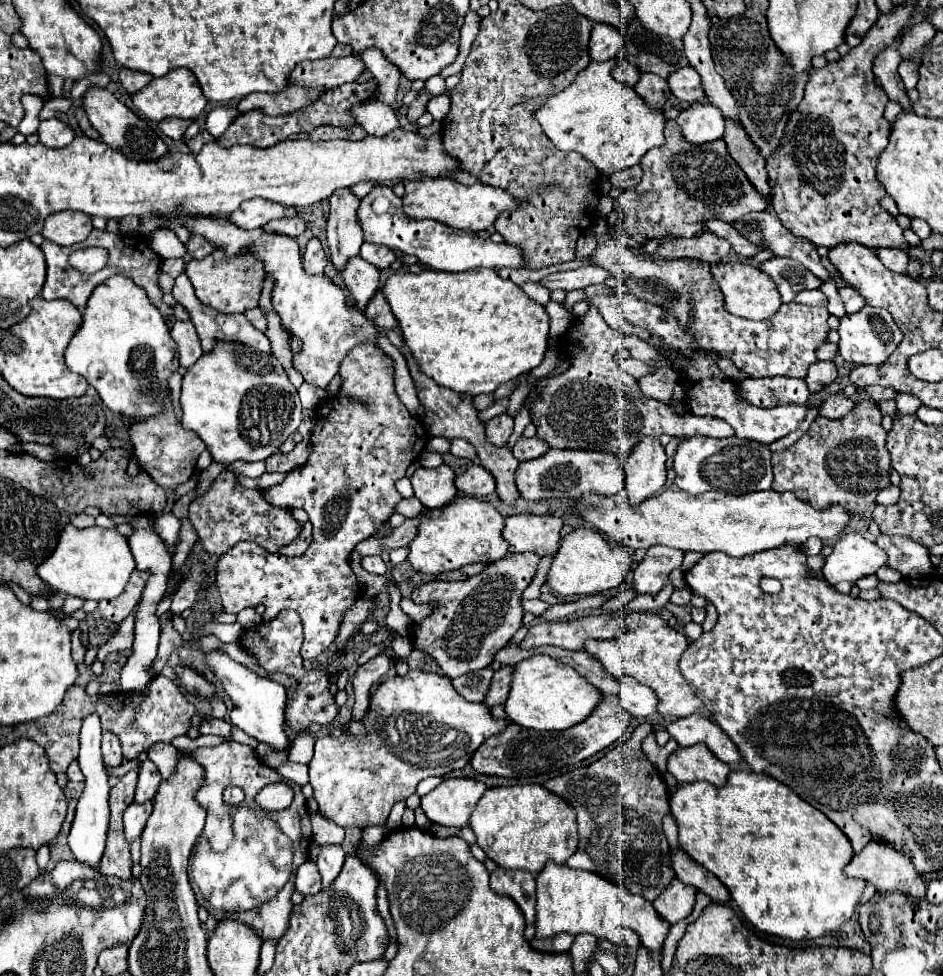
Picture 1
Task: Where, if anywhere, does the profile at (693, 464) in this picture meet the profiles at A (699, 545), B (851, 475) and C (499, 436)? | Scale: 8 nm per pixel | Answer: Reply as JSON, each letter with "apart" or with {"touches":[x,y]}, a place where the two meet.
{"A":{"touches":[719,491]},"B":{"touches":[772,470]},"C":"apart"}

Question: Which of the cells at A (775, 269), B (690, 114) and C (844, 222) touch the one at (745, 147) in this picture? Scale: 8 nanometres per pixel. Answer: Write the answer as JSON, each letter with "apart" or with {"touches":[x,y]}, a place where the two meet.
{"A":"apart","B":{"touches":[724,130]},"C":{"touches":[768,180]}}

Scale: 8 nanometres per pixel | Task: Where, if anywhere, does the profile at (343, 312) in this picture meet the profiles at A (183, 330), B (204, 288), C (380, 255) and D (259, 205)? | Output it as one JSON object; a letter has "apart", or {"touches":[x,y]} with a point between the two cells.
{"A":"apart","B":{"touches":[245,252]},"C":"apart","D":{"touches":[240,227]}}

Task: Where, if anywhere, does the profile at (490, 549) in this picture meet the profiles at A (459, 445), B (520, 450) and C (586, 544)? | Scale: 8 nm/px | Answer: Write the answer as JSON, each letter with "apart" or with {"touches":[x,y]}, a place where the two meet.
{"A":"apart","B":"apart","C":"apart"}

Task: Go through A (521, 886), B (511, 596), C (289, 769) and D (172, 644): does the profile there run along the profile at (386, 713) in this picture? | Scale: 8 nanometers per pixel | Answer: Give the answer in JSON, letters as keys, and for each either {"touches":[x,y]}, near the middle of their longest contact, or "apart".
{"A":"apart","B":{"touches":[445,675]},"C":{"touches":[308,773]},"D":"apart"}

